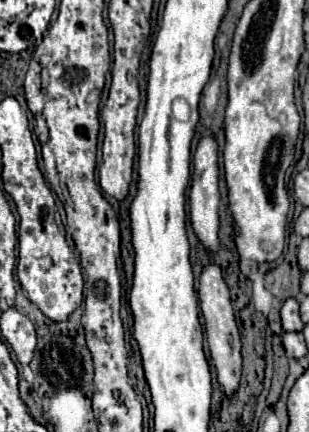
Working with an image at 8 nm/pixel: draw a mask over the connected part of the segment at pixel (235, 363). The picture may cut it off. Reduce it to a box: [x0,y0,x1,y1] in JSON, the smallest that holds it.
[198,262,242,396]

